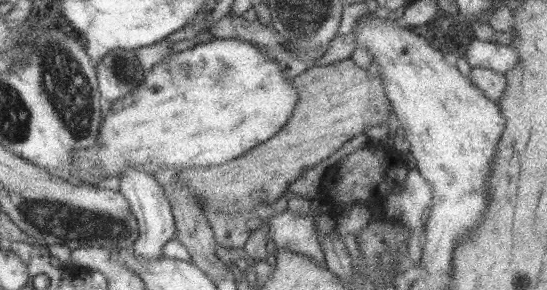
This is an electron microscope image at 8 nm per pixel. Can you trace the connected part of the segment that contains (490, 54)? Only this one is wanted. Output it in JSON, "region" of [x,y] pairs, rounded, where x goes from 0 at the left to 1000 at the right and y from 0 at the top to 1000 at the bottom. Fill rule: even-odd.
{"region":[[[867,134],[852,162],[848,193],[863,234],[888,234],[921,255],[947,217],[947,183],[936,159]]]}

